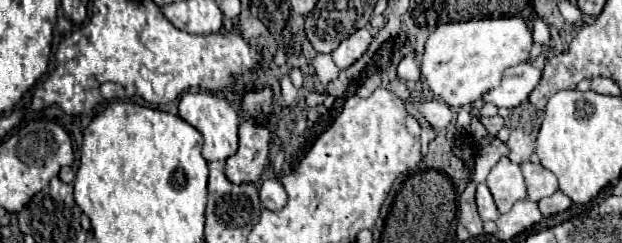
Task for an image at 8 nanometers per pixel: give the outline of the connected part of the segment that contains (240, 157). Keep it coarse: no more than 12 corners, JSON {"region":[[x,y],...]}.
{"region":[[245,120],[227,158],[233,184],[257,182],[269,162],[271,132]]}

